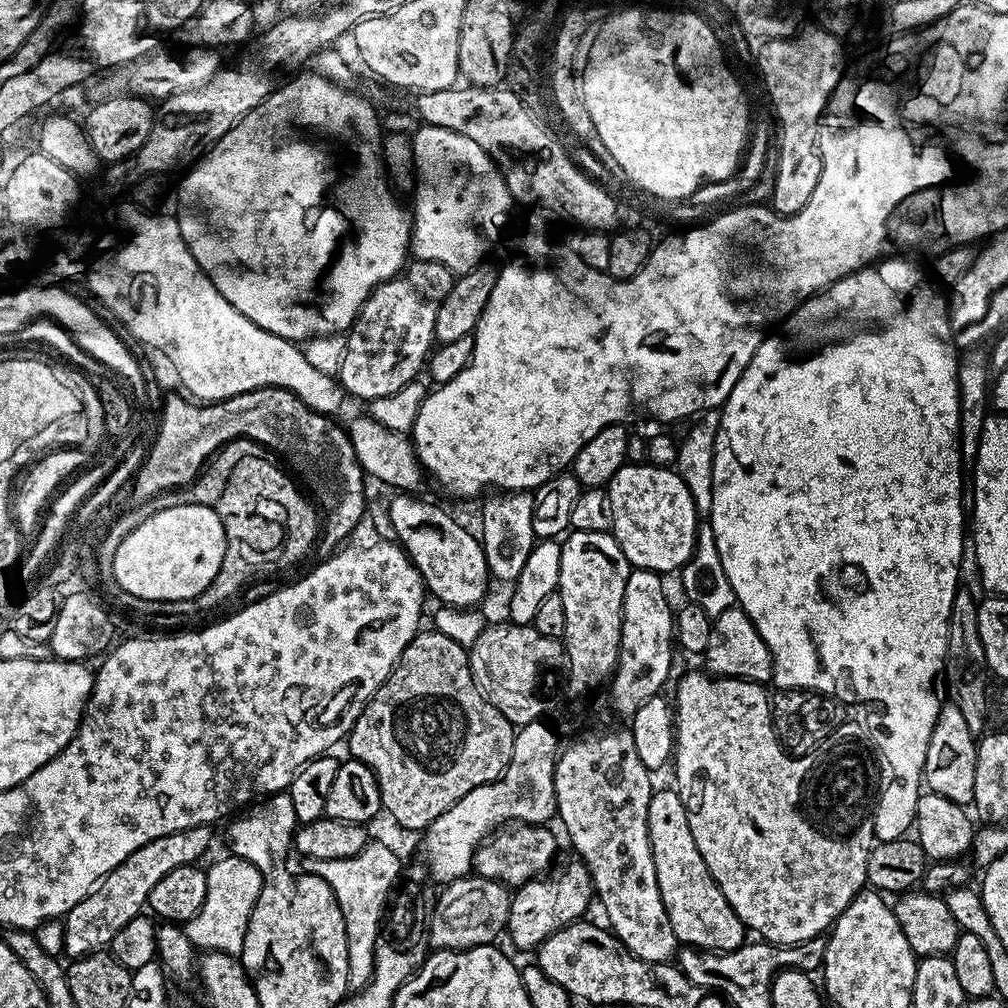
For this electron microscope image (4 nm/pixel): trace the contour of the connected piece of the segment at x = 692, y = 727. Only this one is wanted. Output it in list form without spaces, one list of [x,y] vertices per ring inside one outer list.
[[[704,670],[699,671],[686,673],[676,688],[676,700],[674,696],[674,723],[676,726],[676,747],[674,749],[676,781],[674,781],[674,787],[680,793],[682,802],[688,811],[690,834],[694,834],[694,843],[698,845],[698,854],[702,854],[702,862],[706,862],[714,882],[722,890],[726,902],[730,902],[734,914],[738,914],[738,918],[744,923],[744,927],[749,933],[757,932],[760,935],[757,937],[761,941],[777,946],[787,946],[801,944],[815,936],[824,936],[835,924],[836,919],[846,910],[846,906],[850,906],[852,899],[865,887],[868,878],[868,854],[876,840],[874,819],[869,818],[869,809],[863,807],[858,810],[855,826],[847,829],[846,834],[837,834],[835,831],[832,831],[833,833],[819,832],[804,817],[806,812],[802,807],[802,789],[810,771],[810,764],[807,764],[804,758],[797,758],[795,755],[789,754],[784,745],[780,743],[780,738],[776,735],[776,726],[772,722],[772,700],[764,693],[765,685],[755,680],[721,678]]]

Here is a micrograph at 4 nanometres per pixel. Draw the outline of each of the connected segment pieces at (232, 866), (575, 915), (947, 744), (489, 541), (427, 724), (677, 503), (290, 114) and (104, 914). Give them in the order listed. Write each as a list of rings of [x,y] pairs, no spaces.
[[[224,854],[217,864],[207,865],[206,871],[206,902],[202,902],[202,910],[198,910],[195,918],[183,925],[184,933],[192,943],[193,949],[224,952],[227,956],[239,957],[246,938],[250,914],[258,902],[261,876],[250,862],[231,854]]]
[[[573,862],[566,865],[561,872],[555,872],[543,878],[527,881],[512,892],[506,936],[512,939],[514,947],[529,950],[539,948],[541,942],[550,938],[550,934],[581,919],[585,915],[588,903],[593,903],[592,875],[588,873],[585,864]]]
[[[952,703],[940,705],[940,717],[930,734],[930,746],[926,746],[924,779],[927,791],[942,794],[950,802],[965,806],[972,804],[974,798],[974,766],[976,765],[977,737],[972,735],[962,713]]]
[[[503,490],[492,495],[487,497],[489,500],[480,508],[478,539],[484,546],[484,557],[488,563],[489,573],[495,579],[497,576],[500,580],[515,582],[518,574],[522,574],[522,566],[526,566],[526,558],[530,558],[533,544],[538,540],[534,534],[534,496],[531,491]]]
[[[435,630],[417,632],[410,642],[410,646],[406,646],[406,650],[402,650],[402,658],[398,658],[394,670],[388,675],[384,685],[372,695],[372,701],[363,705],[359,711],[354,726],[348,731],[346,737],[346,745],[348,744],[347,755],[351,759],[370,766],[370,770],[376,775],[376,781],[378,782],[381,809],[385,813],[389,812],[392,815],[393,822],[401,824],[408,832],[423,833],[438,817],[446,814],[446,810],[450,810],[462,798],[466,798],[466,794],[470,794],[470,790],[474,790],[483,784],[493,784],[508,769],[508,763],[512,757],[514,742],[516,741],[514,726],[478,690],[478,686],[470,674],[468,648],[454,642],[454,638],[446,638],[446,634],[441,632]]]
[[[629,462],[622,466],[622,470],[618,470],[618,474],[614,474],[606,491],[610,498],[610,510],[614,514],[611,533],[618,542],[622,554],[626,554],[629,565],[633,569],[645,568],[661,574],[679,573],[695,552],[698,513],[694,498],[691,497],[690,490],[686,488],[678,472],[672,468],[659,468],[658,465],[647,462]]]
[[[315,74],[296,76],[289,84],[282,84],[261,104],[254,106],[250,114],[242,117],[221,140],[217,140],[191,168],[183,173],[178,219],[182,238],[190,254],[194,254],[198,266],[202,266],[210,282],[214,282],[218,294],[222,294],[222,298],[226,298],[226,302],[230,302],[230,306],[234,306],[238,314],[246,314],[246,318],[250,318],[254,326],[270,334],[293,342],[307,342],[313,336],[347,333],[352,323],[356,321],[361,306],[372,293],[372,289],[400,275],[410,256],[413,217],[409,209],[407,212],[396,201],[397,193],[390,187],[390,180],[381,159],[381,149],[378,147],[382,140],[382,124],[378,116],[376,120],[376,112],[372,109],[371,102],[363,100],[356,92],[348,92],[352,90],[327,80],[325,76]]]
[[[207,824],[194,826],[190,830],[178,830],[174,834],[166,834],[162,838],[154,838],[154,842],[146,842],[146,846],[138,846],[126,862],[122,862],[110,874],[92,889],[92,893],[82,902],[75,904],[63,917],[65,932],[63,955],[68,958],[88,956],[111,945],[114,934],[130,922],[130,918],[141,915],[145,911],[150,890],[158,883],[158,878],[166,878],[170,870],[178,870],[178,866],[196,864],[208,852],[212,844],[213,829]]]

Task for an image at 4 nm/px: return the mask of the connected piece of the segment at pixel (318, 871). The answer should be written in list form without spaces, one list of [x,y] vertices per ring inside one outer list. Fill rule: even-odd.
[[[369,842],[350,858],[307,858],[303,863],[305,873],[322,878],[334,890],[334,898],[342,910],[342,922],[346,922],[348,986],[352,990],[364,988],[374,974],[374,946],[382,927],[382,906],[401,879],[400,856],[388,844]]]

